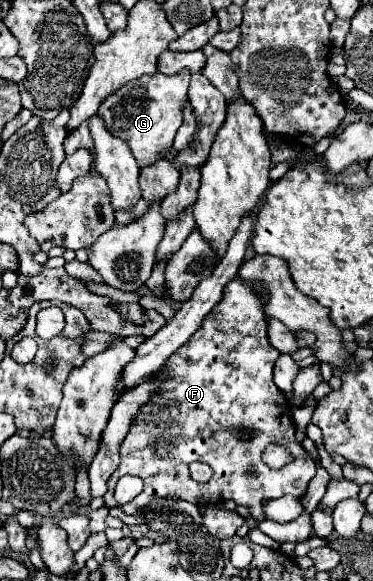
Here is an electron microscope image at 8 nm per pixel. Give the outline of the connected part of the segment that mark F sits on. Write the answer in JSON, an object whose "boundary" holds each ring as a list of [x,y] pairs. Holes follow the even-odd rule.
{"boundary":[[[234,280],[230,286],[226,286],[226,294],[218,306],[204,318],[202,326],[190,336],[190,340],[180,346],[166,362],[166,366],[172,372],[172,380],[168,386],[164,386],[152,400],[148,400],[140,414],[136,416],[128,436],[124,438],[120,446],[120,466],[118,470],[110,476],[108,480],[108,492],[104,494],[104,502],[108,508],[118,506],[114,500],[114,488],[116,482],[126,476],[138,476],[144,482],[144,490],[140,496],[136,496],[132,502],[122,508],[128,515],[140,516],[145,511],[140,510],[142,506],[150,506],[152,500],[158,498],[176,498],[176,500],[186,500],[196,506],[206,506],[206,504],[220,504],[224,500],[234,500],[238,506],[246,506],[252,514],[254,520],[264,520],[262,512],[262,500],[266,498],[280,498],[284,494],[292,494],[302,498],[306,494],[308,482],[316,474],[316,464],[306,450],[296,444],[294,438],[294,422],[292,422],[292,404],[286,400],[286,396],[274,386],[272,382],[272,368],[274,362],[278,360],[280,352],[272,348],[268,340],[268,318],[264,314],[264,306],[268,296],[264,292],[258,294],[258,290],[246,282],[246,280]],[[242,430],[248,432],[250,436],[244,438]],[[270,444],[282,444],[286,450],[292,454],[292,462],[282,466],[280,470],[272,470],[262,462],[262,452]],[[190,462],[206,462],[212,466],[214,476],[206,482],[194,482],[188,474],[188,464]],[[248,468],[254,468],[256,474],[248,474]]]}

